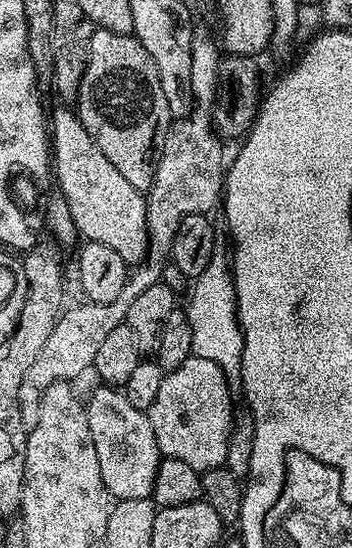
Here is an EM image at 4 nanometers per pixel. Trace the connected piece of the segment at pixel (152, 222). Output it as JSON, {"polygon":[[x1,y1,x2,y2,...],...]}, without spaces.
{"polygon":[[197,33,192,46,192,76,190,91,193,94,193,108,183,118,175,119,163,137,153,174,152,184,145,193,146,231,149,232,147,257,130,271,116,300,108,304,83,301,83,306,63,309,58,323,52,328,52,336,44,340,40,356,24,372,24,380,18,393,18,407,22,427,26,431,36,428,38,405,53,382,70,382,93,367,96,351,108,337,112,328,123,325,133,299,152,284,161,281,170,265,174,236,184,217,192,214,207,215,221,201,224,189,226,159,222,150,223,141,213,128,213,110,217,103,219,64,222,54,217,44,206,34]]}

